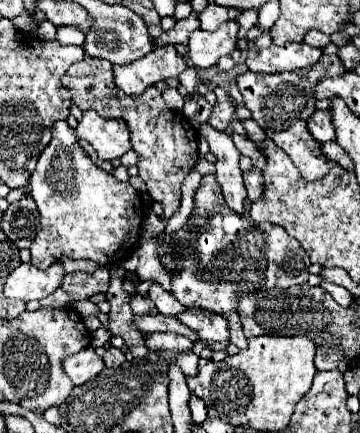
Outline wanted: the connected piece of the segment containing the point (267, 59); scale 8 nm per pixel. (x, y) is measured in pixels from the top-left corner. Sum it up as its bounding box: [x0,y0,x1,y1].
[247,43,321,73]

